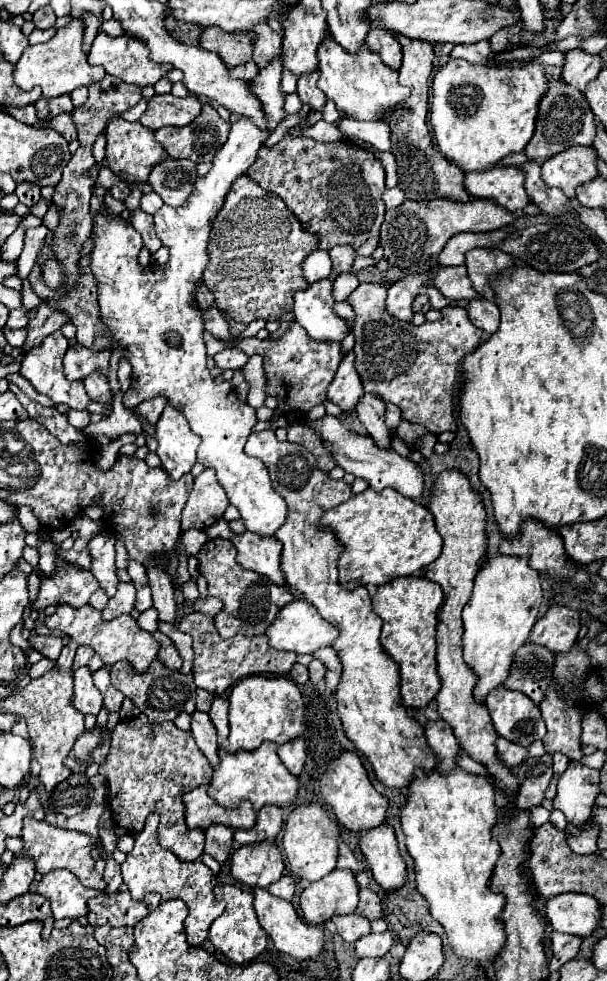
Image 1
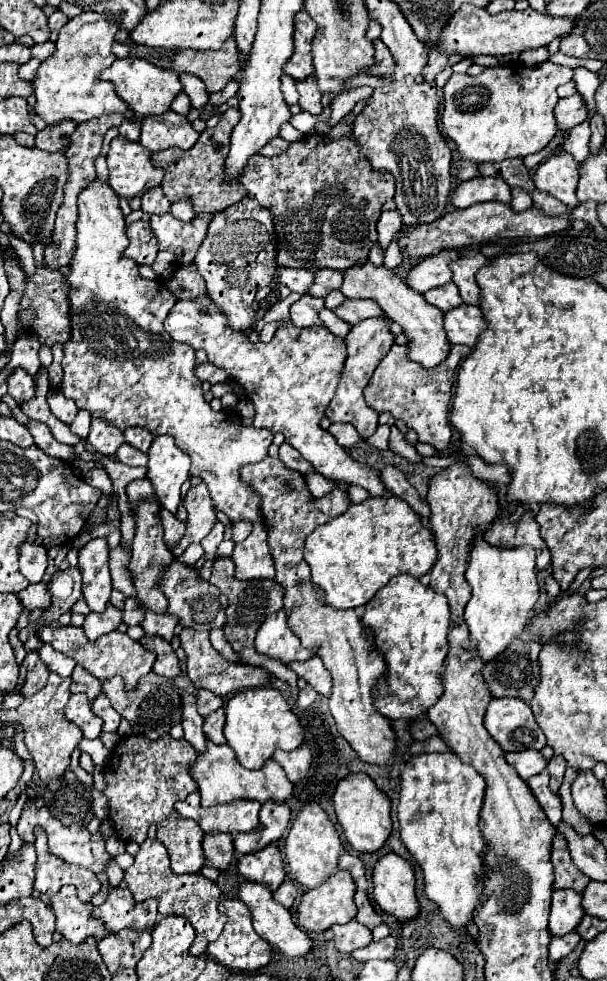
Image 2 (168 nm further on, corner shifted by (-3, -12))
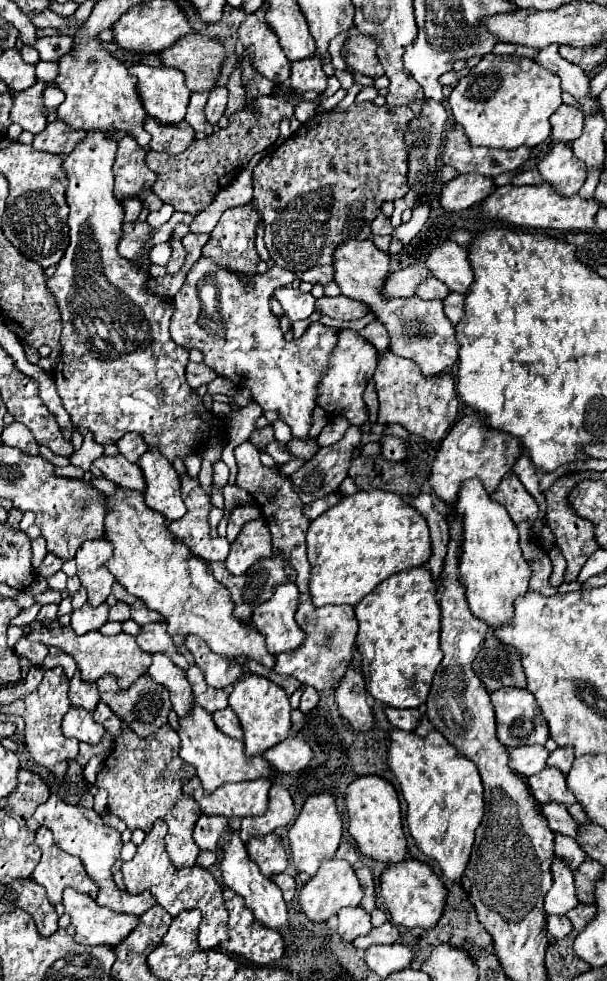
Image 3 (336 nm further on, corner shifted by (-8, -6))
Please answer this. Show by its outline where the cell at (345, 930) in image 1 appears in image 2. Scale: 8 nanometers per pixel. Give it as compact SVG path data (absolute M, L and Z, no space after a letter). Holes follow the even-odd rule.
M350 921L344 925L332 925L332 931L334 931L336 949L340 949L346 955L350 955L354 949L360 949L372 943L372 931L360 925L358 921Z

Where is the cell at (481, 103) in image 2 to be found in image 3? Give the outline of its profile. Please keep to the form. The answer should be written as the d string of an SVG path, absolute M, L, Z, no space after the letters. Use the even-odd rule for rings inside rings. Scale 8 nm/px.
M489 53L477 63L477 67L473 67L459 81L459 85L453 89L453 93L449 97L449 105L453 111L455 123L465 129L465 135L469 137L471 145L491 147L487 143L493 143L493 147L499 147L499 149L517 149L521 145L535 147L551 135L549 117L561 105L559 77L553 75L551 71L539 67L533 59L517 57L517 55L493 55L493 53Z

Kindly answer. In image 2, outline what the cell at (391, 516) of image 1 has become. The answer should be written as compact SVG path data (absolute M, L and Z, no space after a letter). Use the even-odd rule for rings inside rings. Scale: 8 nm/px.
M390 495L390 497L368 497L358 505L350 505L346 513L334 517L326 525L320 525L306 537L304 559L312 569L312 581L326 593L326 603L336 609L354 609L366 605L390 579L406 573L412 577L426 575L438 557L434 535L428 527L422 525L420 517L406 505L406 501Z

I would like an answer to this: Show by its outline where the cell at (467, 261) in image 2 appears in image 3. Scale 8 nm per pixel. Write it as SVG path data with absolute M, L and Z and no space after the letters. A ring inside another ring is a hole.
M453 241L439 243L425 259L427 271L441 279L449 291L463 293L473 283L473 271L467 259L467 251Z

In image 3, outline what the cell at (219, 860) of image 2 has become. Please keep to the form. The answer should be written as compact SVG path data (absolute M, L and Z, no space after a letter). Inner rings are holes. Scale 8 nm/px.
M201 815L197 819L193 839L199 845L201 851L217 851L217 841L219 837L229 829L229 819L227 817L211 817L211 815Z

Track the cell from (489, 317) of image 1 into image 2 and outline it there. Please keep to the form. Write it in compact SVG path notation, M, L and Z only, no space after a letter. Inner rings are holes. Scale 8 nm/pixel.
M460 305L444 313L444 329L450 343L464 343L474 347L480 333L486 329L482 309L474 305Z

